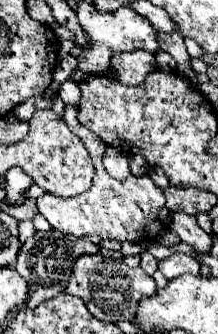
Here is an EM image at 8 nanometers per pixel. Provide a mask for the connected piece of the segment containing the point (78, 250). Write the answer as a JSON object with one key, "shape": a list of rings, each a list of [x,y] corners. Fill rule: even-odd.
{"shape":[[[54,229],[36,231],[36,235],[22,245],[22,249],[18,253],[18,263],[16,263],[16,271],[30,283],[30,299],[26,305],[30,309],[34,309],[42,301],[62,293],[66,289],[66,283],[70,279],[70,271],[72,271],[76,259],[84,253],[98,253],[98,251],[100,251],[100,245],[90,243],[90,239],[86,239],[86,237],[72,237],[62,231],[54,231]],[[48,235],[54,235],[56,247],[48,247]],[[54,251],[56,251],[56,257],[52,255]]]}

